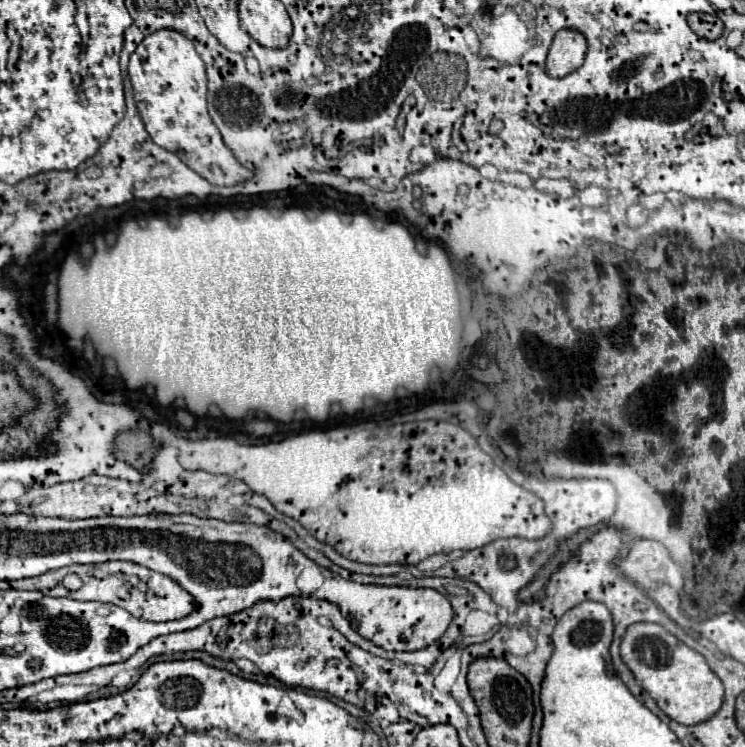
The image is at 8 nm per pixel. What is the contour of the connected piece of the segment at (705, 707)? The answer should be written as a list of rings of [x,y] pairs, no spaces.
[[[638,622],[626,628],[620,642],[622,662],[634,672],[638,686],[644,688],[658,704],[658,708],[672,720],[692,726],[712,718],[724,700],[724,686],[710,670],[704,656],[688,648],[666,628],[652,622]]]

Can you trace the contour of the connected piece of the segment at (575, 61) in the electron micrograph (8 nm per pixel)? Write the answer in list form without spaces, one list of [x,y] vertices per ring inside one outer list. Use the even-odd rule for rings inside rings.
[[[574,28],[558,30],[550,46],[550,52],[548,52],[548,60],[546,60],[548,74],[562,78],[574,72],[576,68],[580,68],[586,56],[586,48],[588,44],[582,32]]]

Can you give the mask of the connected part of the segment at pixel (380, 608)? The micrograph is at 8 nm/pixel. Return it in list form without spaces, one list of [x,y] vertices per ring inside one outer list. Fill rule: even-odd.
[[[326,578],[322,588],[318,588],[314,594],[314,598],[318,600],[328,600],[332,604],[336,604],[340,608],[340,612],[350,618],[354,616],[352,622],[356,622],[356,632],[374,642],[376,646],[384,648],[384,650],[394,650],[394,652],[414,652],[414,650],[422,650],[430,644],[434,644],[450,626],[452,620],[452,606],[448,602],[448,598],[444,594],[440,594],[438,590],[432,588],[400,588],[400,586],[364,586],[364,584],[356,584],[356,582],[346,582],[344,578]]]

